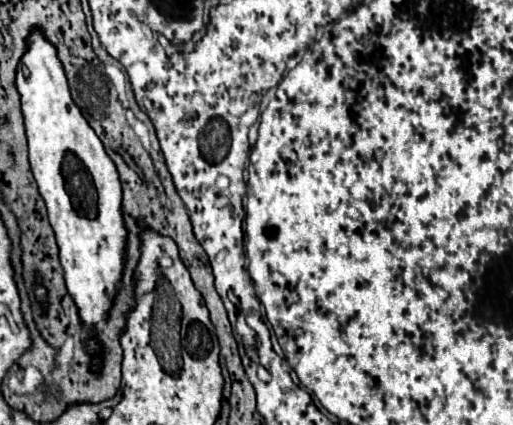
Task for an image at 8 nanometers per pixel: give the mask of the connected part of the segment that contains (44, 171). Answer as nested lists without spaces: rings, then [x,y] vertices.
[[[41,32],[29,36],[29,50],[21,60],[21,70],[17,70],[17,88],[27,128],[31,170],[55,230],[67,290],[87,330],[83,344],[91,356],[89,370],[99,374],[103,370],[105,348],[99,342],[97,324],[109,318],[125,270],[127,228],[121,210],[123,192],[119,174],[101,140],[75,106],[57,52],[53,44],[45,42]]]

